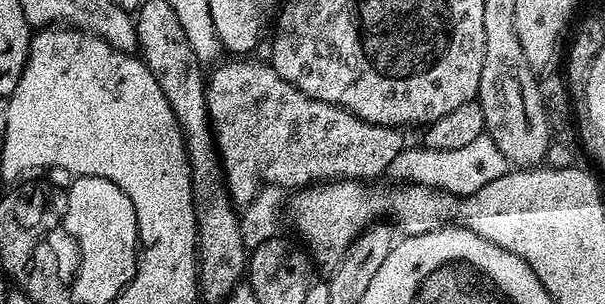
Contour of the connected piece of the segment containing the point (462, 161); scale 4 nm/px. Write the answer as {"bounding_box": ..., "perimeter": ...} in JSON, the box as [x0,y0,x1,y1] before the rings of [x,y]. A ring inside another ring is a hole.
{"bounding_box":[388,135,508,199],"perimeter":[[[485,135],[472,139],[472,143],[464,147],[456,147],[456,151],[417,148],[404,147],[400,155],[392,159],[388,173],[395,177],[395,182],[440,189],[461,199],[480,191],[480,187],[492,183],[492,179],[500,179],[500,175],[508,172],[508,162],[500,147],[496,147],[496,143],[492,143],[492,139]]]}

